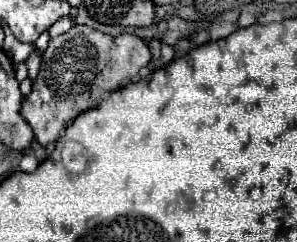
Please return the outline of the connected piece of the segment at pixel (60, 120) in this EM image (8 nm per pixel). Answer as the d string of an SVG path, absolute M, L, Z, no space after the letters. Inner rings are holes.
M72 26L66 34L50 40L42 54L40 74L32 92L22 102L22 116L32 126L36 142L42 146L56 142L68 120L94 108L94 102L102 100L106 92L120 90L128 82L138 80L140 68L148 62L148 46L134 34L120 34L112 38L90 26Z

